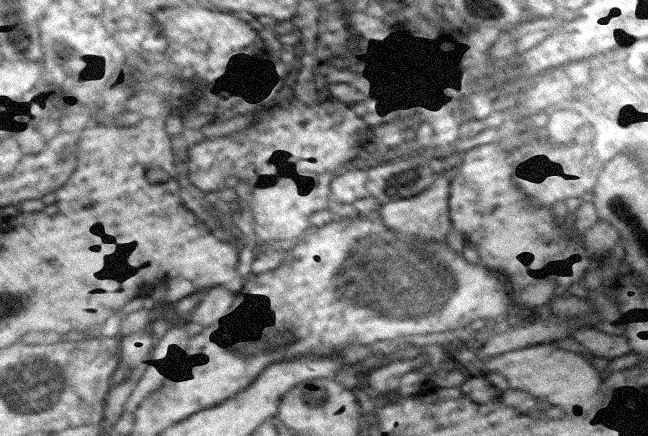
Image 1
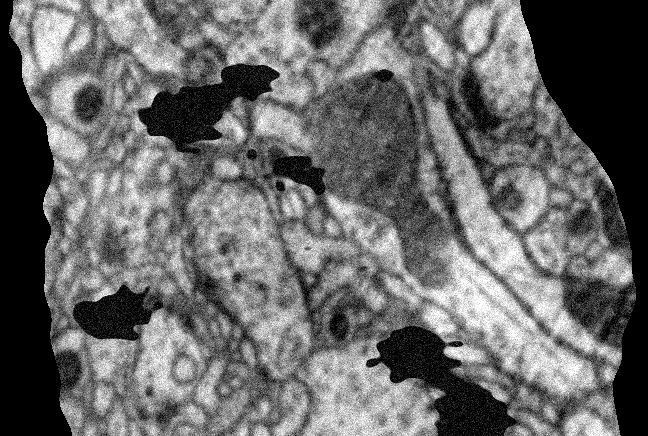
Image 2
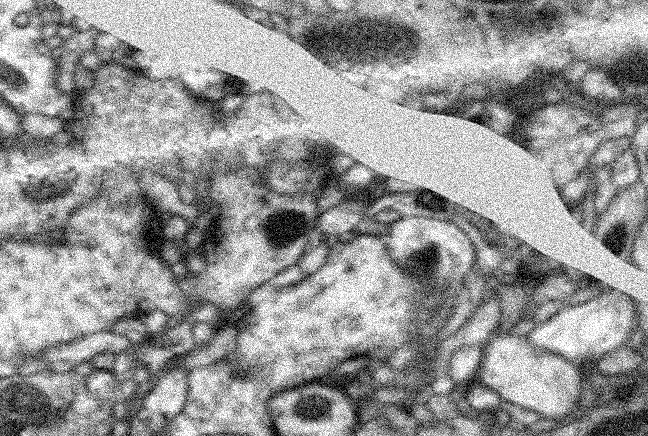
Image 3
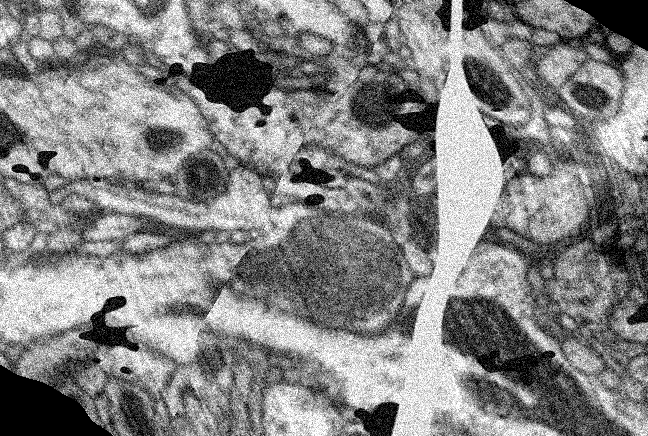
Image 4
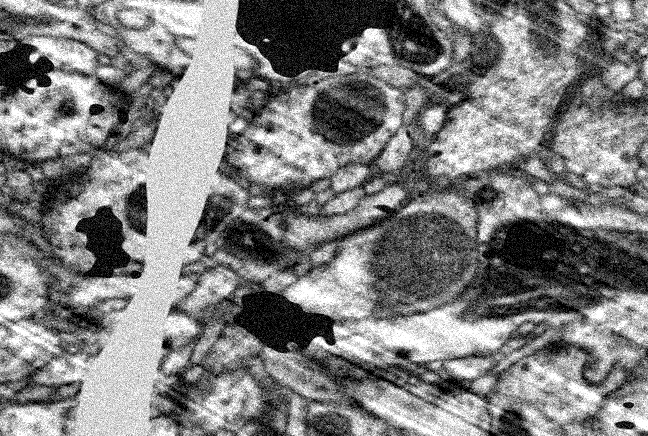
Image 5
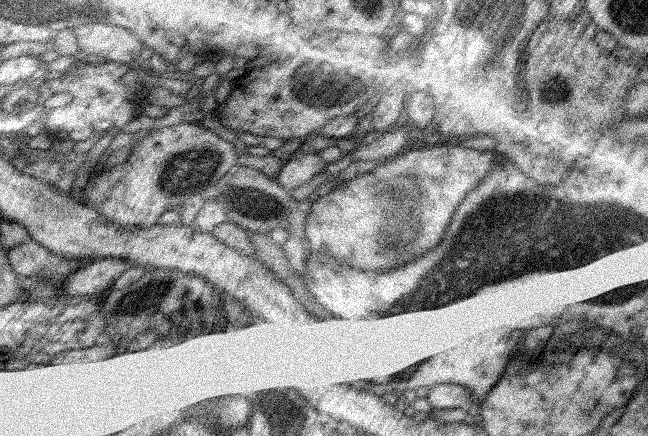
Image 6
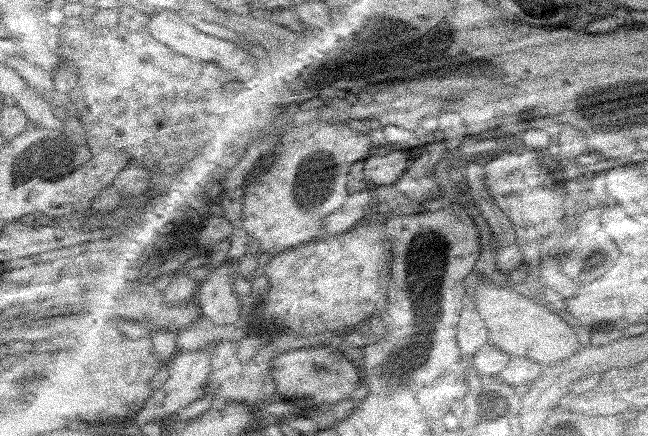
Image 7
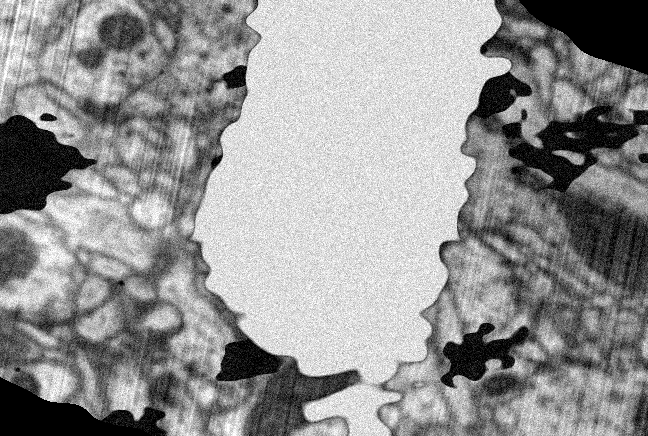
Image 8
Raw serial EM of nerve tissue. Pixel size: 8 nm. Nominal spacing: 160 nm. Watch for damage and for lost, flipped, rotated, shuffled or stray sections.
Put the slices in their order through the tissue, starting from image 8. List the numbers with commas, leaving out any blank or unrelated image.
8, 7, 3, 1, 2, 4, 5, 6

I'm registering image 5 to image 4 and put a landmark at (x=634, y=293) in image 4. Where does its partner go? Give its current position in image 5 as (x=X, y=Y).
(x=634, y=131)

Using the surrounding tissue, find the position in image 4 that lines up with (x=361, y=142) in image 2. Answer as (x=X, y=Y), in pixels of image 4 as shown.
(x=340, y=275)

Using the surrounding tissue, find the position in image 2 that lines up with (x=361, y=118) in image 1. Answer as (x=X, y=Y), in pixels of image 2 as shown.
(x=220, y=196)

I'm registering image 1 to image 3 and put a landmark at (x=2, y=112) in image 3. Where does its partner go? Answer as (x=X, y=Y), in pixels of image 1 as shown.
(x=40, y=72)

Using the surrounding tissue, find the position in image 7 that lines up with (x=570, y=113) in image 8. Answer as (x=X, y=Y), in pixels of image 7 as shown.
(x=521, y=0)

